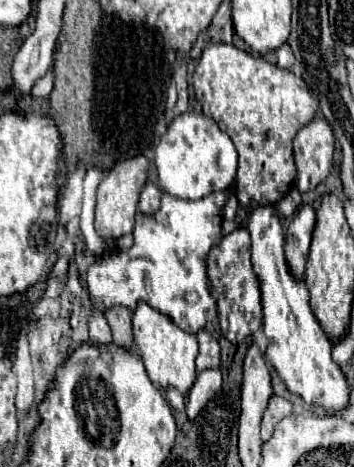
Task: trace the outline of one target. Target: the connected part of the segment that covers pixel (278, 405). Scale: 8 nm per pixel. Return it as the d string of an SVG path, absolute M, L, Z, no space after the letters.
M272 396L270 398L270 404L264 412L264 418L262 418L262 440L268 442L270 440L270 434L274 432L274 426L284 418L284 416L290 416L292 414L292 404L280 396Z

